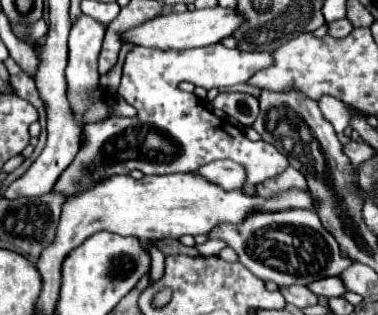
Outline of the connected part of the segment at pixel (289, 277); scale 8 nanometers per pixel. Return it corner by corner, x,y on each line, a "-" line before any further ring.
283,209
283,213
255,213
255,217
247,217
243,225
223,225
223,229
215,229
215,233
207,235
209,239
225,241
235,253
237,259
253,271
263,281
273,281
277,287
283,285
311,285
323,277
341,275
355,261
341,255
341,249
335,237
321,225
317,213
313,209

